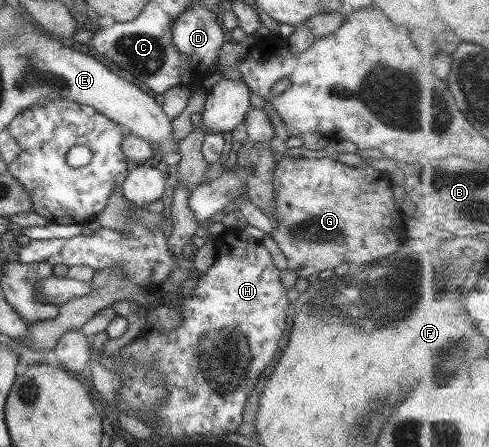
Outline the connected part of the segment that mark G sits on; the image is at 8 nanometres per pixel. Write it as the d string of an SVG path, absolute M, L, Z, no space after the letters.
M284 154L282 159L277 162L276 168L272 174L272 189L274 192L273 197L273 215L270 217L273 220L274 228L271 229L269 236L274 240L282 255L286 258L286 267L291 269L297 277L306 278L312 273L319 273L323 269L334 269L340 263L347 263L349 267L361 266L362 264L373 262L375 259L383 258L398 252L408 241L413 240L414 230L409 224L407 210L403 204L402 199L397 198L392 190L391 184L388 185L386 177L382 177L380 171L374 170L372 167L364 169L348 167L337 161L332 157L322 157L322 159L306 159L304 157L295 156L289 157Z

